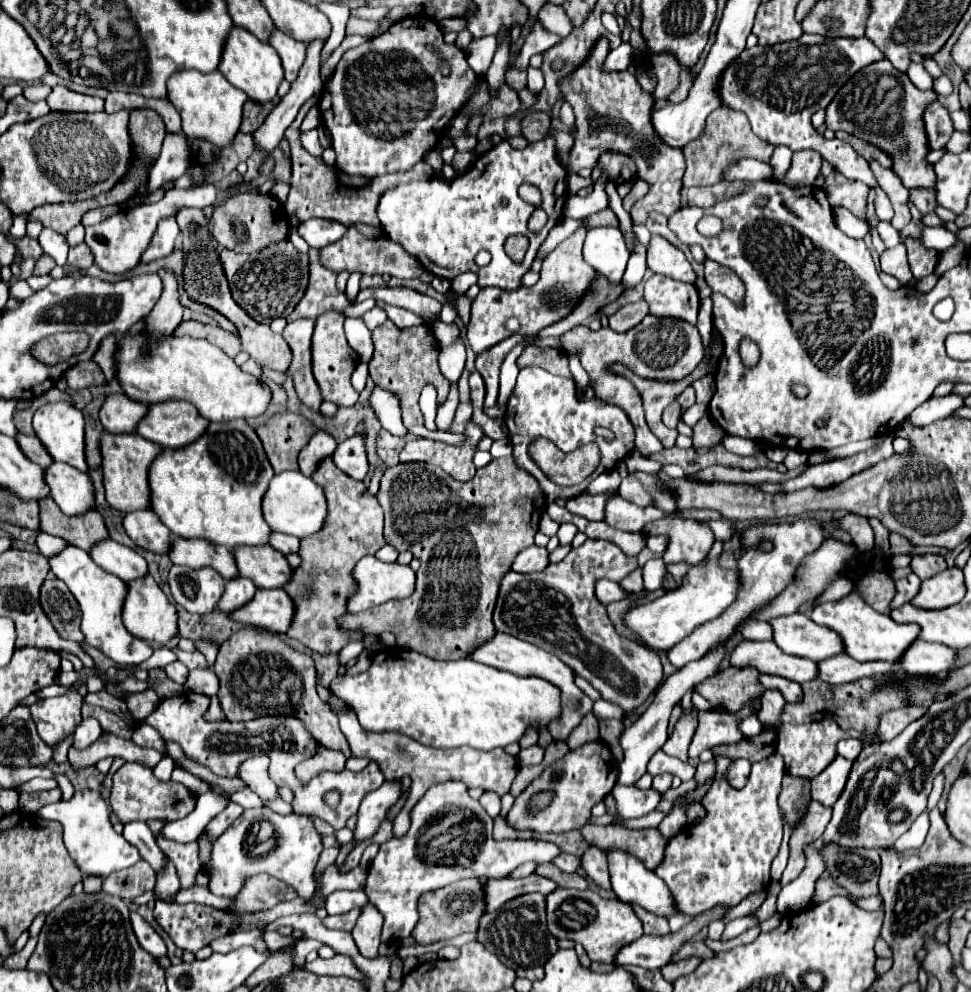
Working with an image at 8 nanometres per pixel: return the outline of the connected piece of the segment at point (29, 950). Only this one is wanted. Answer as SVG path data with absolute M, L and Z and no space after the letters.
M38 937L29 938L25 947L17 954L8 957L3 963L3 967L12 970L24 969L27 965L29 957L35 950Z

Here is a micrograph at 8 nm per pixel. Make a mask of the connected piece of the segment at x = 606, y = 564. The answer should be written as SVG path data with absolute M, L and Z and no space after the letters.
M587 539L581 547L571 549L569 555L559 561L551 563L543 569L543 573L515 573L509 571L501 579L497 605L493 611L493 623L495 629L501 633L509 633L513 637L519 637L523 641L529 641L553 655L557 655L563 663L567 663L577 675L587 679L603 699L613 701L625 709L625 713L631 713L635 707L639 707L649 693L655 691L655 687L663 679L663 669L659 657L645 649L641 643L633 641L627 635L619 635L613 621L609 619L605 605L599 603L599 599L593 593L597 579L613 579L621 581L625 575L629 575L637 567L637 559L621 553L621 549L603 539Z

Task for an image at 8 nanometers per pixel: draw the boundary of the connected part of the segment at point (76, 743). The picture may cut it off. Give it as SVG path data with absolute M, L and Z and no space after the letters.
M83 719L81 725L73 733L73 747L75 749L85 749L85 747L93 745L99 739L101 731L103 729L101 729L97 719Z

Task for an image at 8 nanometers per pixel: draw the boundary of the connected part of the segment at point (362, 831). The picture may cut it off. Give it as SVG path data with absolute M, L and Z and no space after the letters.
M385 781L381 787L369 791L357 811L357 827L353 831L353 847L361 845L365 839L371 839L379 825L387 819L389 809L401 797L401 781Z

